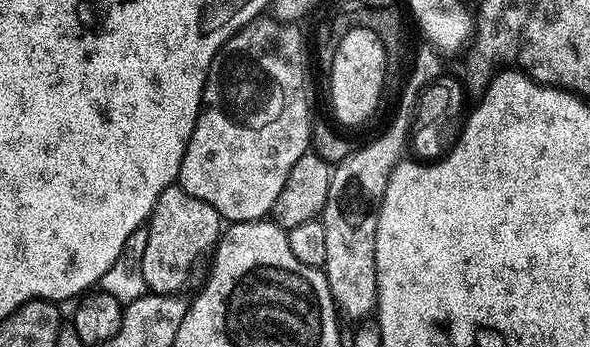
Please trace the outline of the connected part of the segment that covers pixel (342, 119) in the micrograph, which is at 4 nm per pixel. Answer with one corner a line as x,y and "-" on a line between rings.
353,28
341,36
333,56
329,91
329,110
332,115
335,113
334,121
340,127
359,126
374,116
385,93
385,72
386,50
377,32
369,32
369,28

